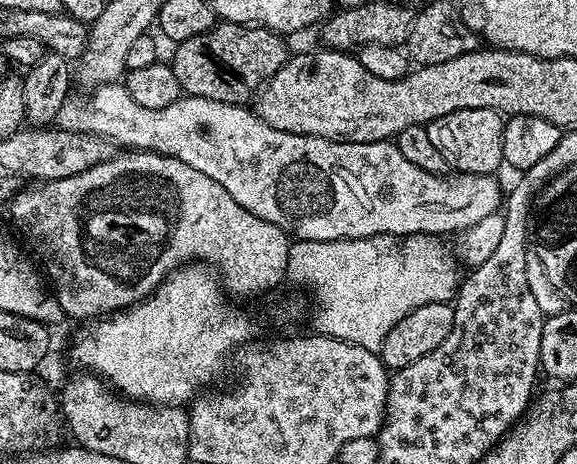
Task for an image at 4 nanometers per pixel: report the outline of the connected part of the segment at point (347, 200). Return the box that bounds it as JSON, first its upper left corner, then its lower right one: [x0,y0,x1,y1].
[57,82,505,241]

